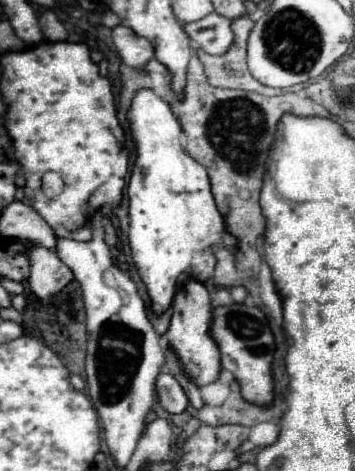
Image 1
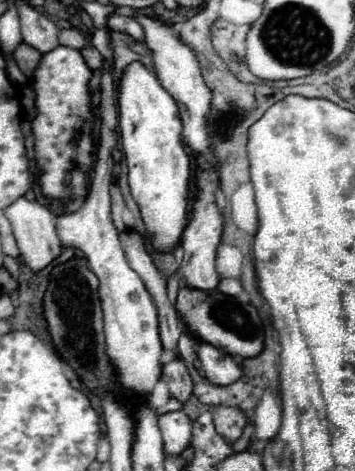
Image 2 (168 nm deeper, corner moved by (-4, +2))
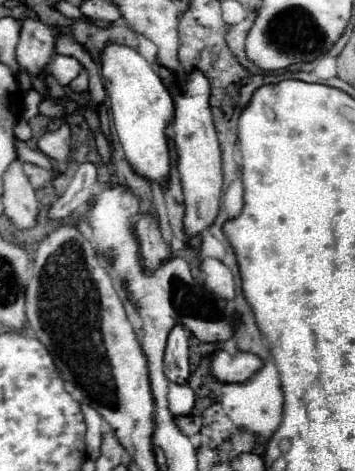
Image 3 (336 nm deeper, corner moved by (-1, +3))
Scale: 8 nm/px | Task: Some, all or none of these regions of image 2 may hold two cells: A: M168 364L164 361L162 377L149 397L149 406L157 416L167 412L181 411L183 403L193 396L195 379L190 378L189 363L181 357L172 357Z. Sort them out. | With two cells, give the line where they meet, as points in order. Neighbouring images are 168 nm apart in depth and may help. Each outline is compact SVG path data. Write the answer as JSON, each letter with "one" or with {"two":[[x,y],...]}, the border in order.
{"A":{"two":[[160,379],[166,384],[168,392],[182,403]]}}

